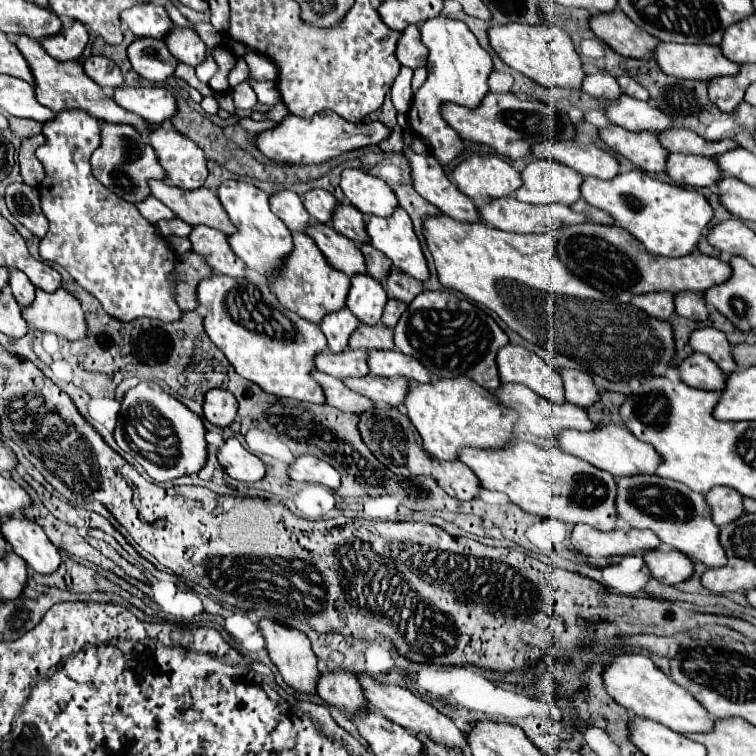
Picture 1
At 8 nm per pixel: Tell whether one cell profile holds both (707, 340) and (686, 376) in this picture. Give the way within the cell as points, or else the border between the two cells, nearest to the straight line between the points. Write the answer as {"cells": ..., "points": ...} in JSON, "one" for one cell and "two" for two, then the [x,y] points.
{"cells":"two","points":[[694,351],[705,354],[706,357],[709,357],[728,375]]}

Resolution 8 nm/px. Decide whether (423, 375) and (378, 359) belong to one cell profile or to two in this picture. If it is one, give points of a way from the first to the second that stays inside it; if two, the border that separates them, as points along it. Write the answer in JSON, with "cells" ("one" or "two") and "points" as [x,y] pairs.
{"cells":"one","points":[[397,362]]}

